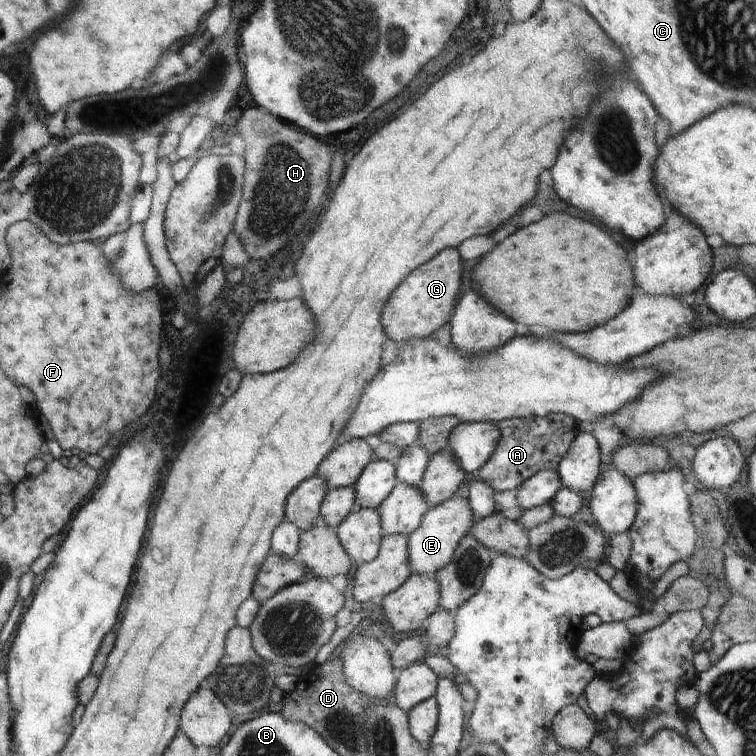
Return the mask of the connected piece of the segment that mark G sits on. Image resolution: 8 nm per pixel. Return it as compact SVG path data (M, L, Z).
M444 248L436 258L416 268L392 294L392 300L382 308L382 328L386 338L396 342L407 342L428 338L453 315L460 283L462 282L462 262L456 248Z

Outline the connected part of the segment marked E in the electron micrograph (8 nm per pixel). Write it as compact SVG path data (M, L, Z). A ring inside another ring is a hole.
M458 494L434 508L427 509L422 516L420 526L408 535L408 562L411 574L434 575L444 566L448 566L456 546L469 534L473 522L474 516L468 506L468 500L460 498Z

